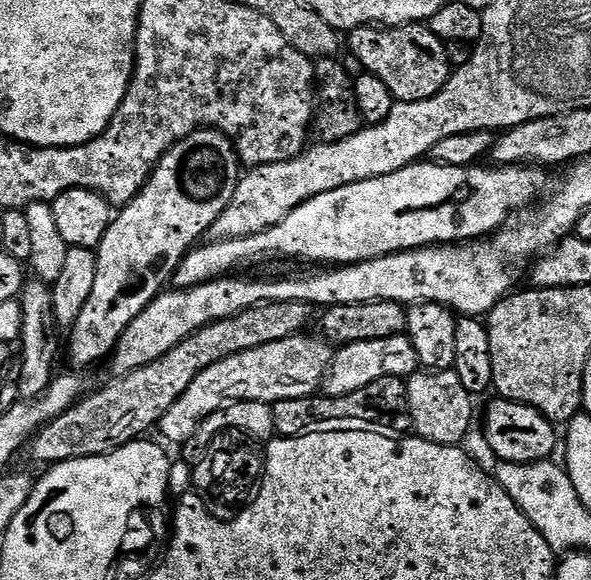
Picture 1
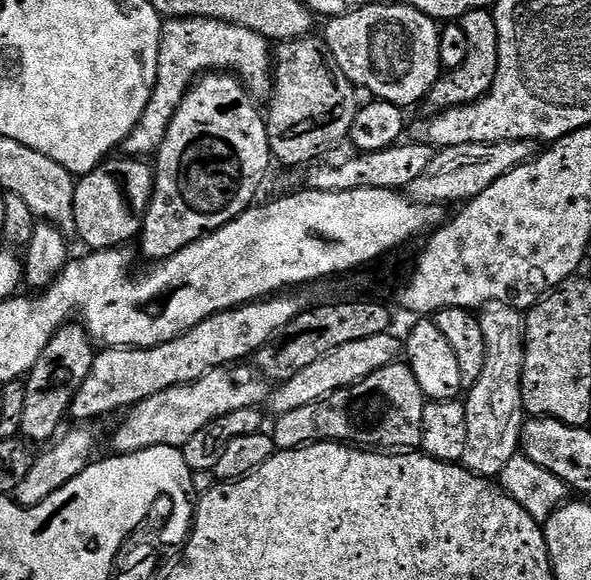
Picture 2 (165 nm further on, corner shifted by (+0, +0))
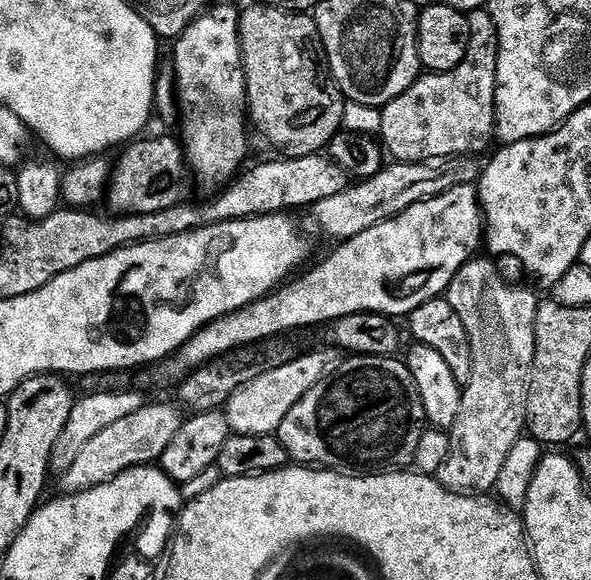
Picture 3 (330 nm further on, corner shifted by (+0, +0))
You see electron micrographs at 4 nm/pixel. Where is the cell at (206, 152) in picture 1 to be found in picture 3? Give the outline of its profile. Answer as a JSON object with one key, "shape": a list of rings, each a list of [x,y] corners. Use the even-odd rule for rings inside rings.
{"shape":[[[215,4],[175,41],[174,83],[182,116],[184,112],[184,132],[188,135],[187,159],[202,183],[224,186],[237,179],[245,167],[250,120],[246,115],[248,87],[240,45],[241,9],[232,4]]]}

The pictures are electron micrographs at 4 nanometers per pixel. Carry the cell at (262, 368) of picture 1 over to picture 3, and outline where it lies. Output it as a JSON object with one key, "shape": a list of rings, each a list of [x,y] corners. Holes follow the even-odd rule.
{"shape":[[[149,403],[142,410],[130,414],[130,418],[122,418],[122,422],[114,422],[114,426],[102,430],[82,448],[78,458],[61,475],[62,490],[68,494],[85,492],[112,481],[130,468],[142,468],[159,461],[166,446],[174,442],[174,436],[178,434],[182,423],[181,409],[175,403],[172,404]]]}

